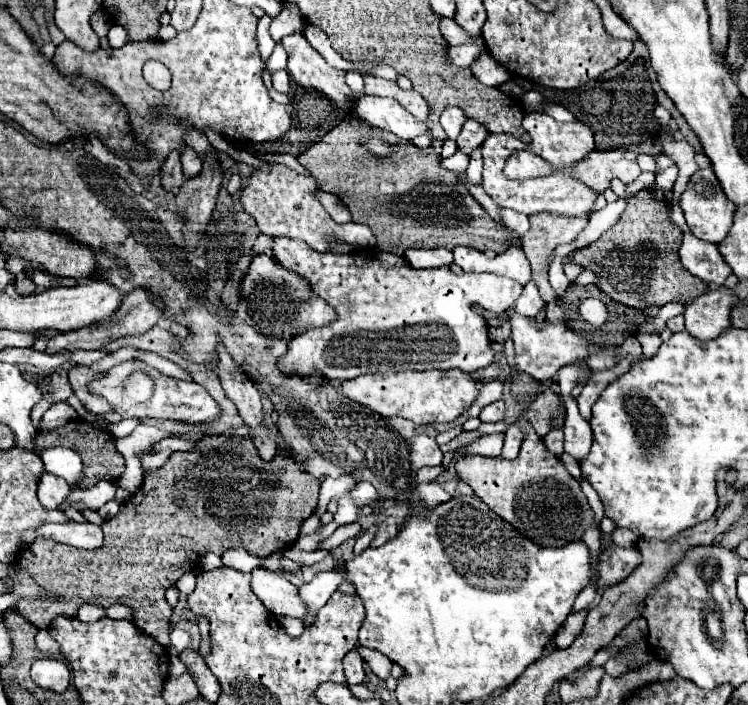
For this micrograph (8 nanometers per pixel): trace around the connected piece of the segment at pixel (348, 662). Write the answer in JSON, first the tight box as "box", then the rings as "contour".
{"box":[344,648,364,684],"contour":[[[358,648],[350,650],[344,656],[344,672],[346,672],[348,684],[360,684],[364,680],[364,660],[358,654]]]}

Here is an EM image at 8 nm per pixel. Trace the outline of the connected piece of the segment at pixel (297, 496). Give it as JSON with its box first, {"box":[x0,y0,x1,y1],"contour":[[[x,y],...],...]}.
{"box":[18,434,320,646],"contour":[[[226,434],[204,436],[196,442],[194,450],[174,452],[164,466],[144,476],[142,488],[148,488],[148,492],[138,490],[130,500],[120,504],[120,512],[114,518],[104,520],[102,548],[80,550],[46,538],[34,540],[30,548],[20,554],[20,562],[42,588],[58,592],[62,602],[20,600],[18,614],[36,628],[48,628],[54,616],[74,616],[76,610],[86,602],[104,608],[112,604],[128,604],[136,610],[136,624],[140,622],[140,630],[154,636],[162,646],[168,646],[168,622],[172,608],[164,598],[166,588],[188,570],[198,568],[206,552],[220,556],[228,548],[242,546],[258,556],[268,556],[274,550],[286,550],[294,546],[302,522],[316,510],[318,484],[320,480],[310,476],[302,468],[302,462],[294,460],[292,452],[286,448],[278,448],[274,460],[266,462],[258,456],[254,440],[250,438],[228,438]]]}

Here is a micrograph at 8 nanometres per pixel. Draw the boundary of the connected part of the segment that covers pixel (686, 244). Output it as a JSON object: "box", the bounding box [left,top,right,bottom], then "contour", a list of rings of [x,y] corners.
{"box":[670,204,732,284],"contour":[[[674,204],[672,210],[670,210],[670,220],[684,232],[684,238],[682,238],[682,246],[680,246],[680,260],[682,260],[682,266],[702,278],[704,282],[714,282],[714,284],[722,284],[732,272],[730,272],[730,266],[722,260],[718,248],[710,242],[702,242],[698,240],[686,220],[684,220],[684,214],[682,210]]]}

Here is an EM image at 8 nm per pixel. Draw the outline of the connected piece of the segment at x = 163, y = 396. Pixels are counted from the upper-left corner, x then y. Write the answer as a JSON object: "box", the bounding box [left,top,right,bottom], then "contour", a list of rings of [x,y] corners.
{"box":[92,362,218,424],"contour":[[[122,362],[110,368],[100,380],[92,382],[92,392],[102,394],[122,418],[164,418],[188,424],[206,424],[218,420],[218,402],[196,382],[168,378],[146,362]]]}

